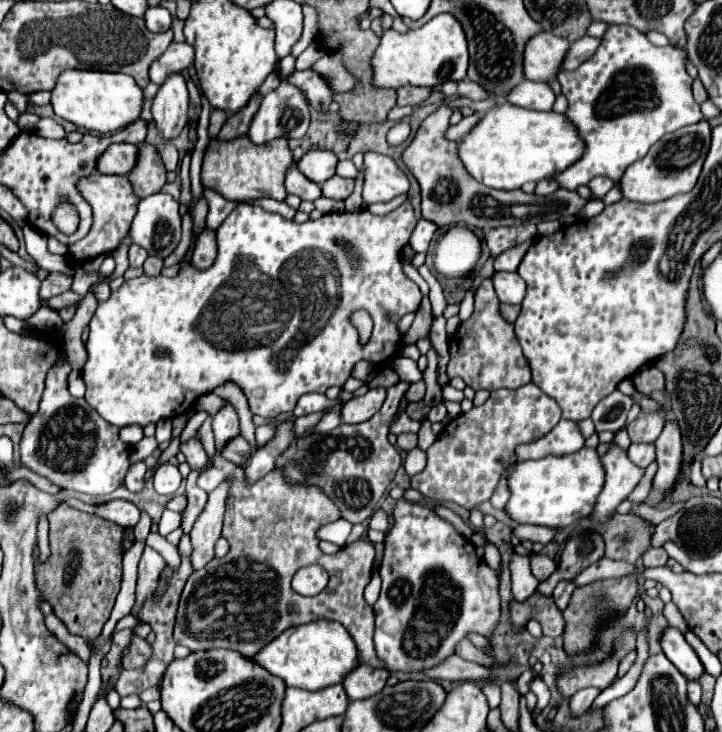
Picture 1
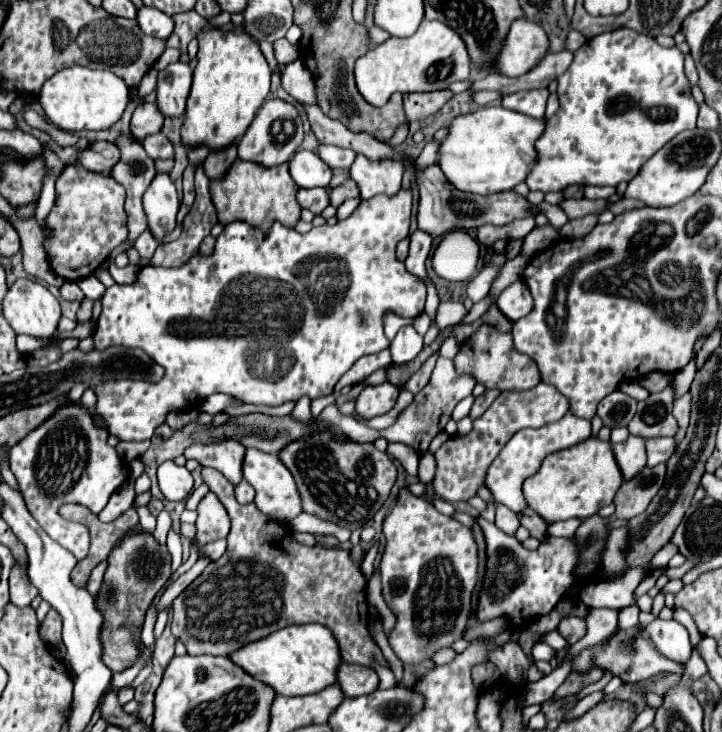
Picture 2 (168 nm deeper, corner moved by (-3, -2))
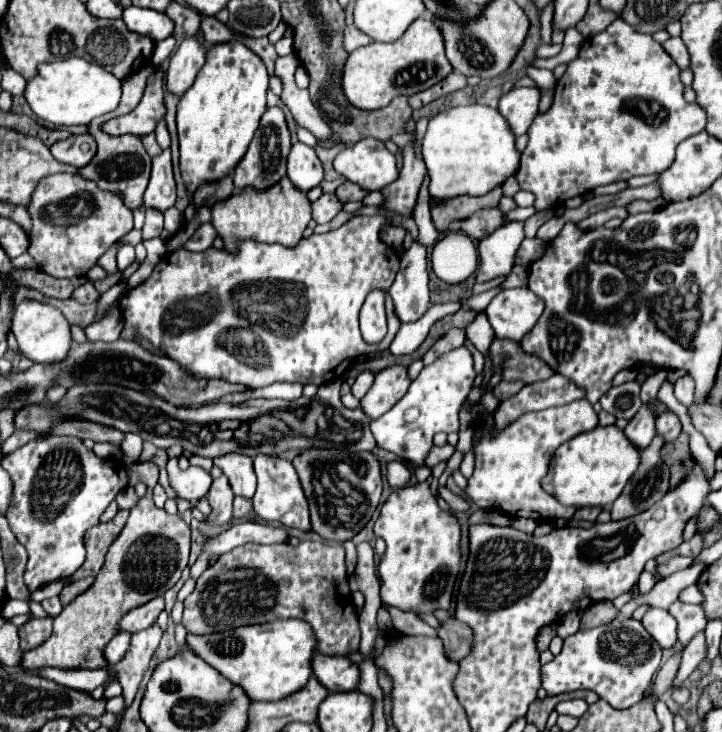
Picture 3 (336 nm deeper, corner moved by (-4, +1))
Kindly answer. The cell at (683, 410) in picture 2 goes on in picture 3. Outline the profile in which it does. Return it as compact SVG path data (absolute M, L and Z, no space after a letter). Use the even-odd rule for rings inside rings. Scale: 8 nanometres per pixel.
M691 376L679 378L675 382L675 396L683 406L691 406L693 404L693 394L695 394L695 382Z

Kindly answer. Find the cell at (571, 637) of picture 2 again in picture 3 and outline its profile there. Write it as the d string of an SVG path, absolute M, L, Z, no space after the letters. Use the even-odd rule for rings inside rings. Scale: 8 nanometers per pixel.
M601 600L601 602L597 602L597 604L591 604L591 606L583 612L581 628L583 628L583 630L589 630L589 628L595 628L595 626L601 626L601 624L607 624L607 622L615 620L617 616L619 616L619 612L611 606L611 602Z

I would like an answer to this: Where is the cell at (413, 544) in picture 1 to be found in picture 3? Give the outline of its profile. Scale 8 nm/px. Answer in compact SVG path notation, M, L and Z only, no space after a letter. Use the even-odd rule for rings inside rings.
M427 482L403 486L387 498L375 522L375 536L381 536L387 544L377 566L381 600L385 604L393 604L417 616L451 608L451 596L461 566L461 526L453 514L437 506Z

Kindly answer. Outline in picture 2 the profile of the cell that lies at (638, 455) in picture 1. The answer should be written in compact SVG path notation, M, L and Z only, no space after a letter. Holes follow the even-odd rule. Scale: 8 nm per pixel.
M650 437L646 441L648 451L648 467L654 467L658 463L666 463L676 449L674 437Z

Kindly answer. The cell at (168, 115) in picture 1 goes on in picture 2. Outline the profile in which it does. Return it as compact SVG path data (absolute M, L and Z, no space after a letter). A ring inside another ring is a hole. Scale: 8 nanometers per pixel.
M176 61L158 73L158 107L164 117L182 117L192 83L192 67Z

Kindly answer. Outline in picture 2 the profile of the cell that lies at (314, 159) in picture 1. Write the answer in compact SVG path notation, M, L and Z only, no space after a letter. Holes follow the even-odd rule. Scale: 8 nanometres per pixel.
M296 151L288 165L292 179L302 189L326 187L332 179L332 169L314 151Z

